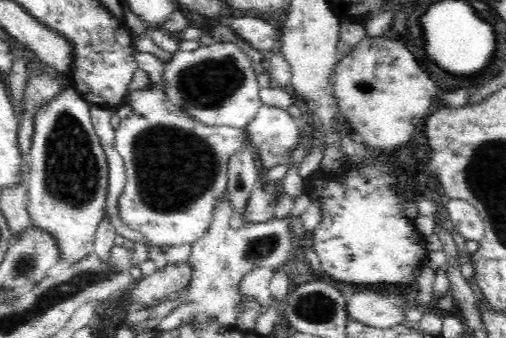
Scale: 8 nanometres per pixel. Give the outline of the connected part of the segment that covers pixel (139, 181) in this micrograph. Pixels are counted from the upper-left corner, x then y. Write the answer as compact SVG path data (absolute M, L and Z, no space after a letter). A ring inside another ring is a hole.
M163 79L161 80L159 87L156 87L155 89L152 89L152 83L150 83L145 89L130 92L126 104L131 106L131 113L126 119L121 120L120 126L115 130L115 149L123 158L125 164L123 169L126 173L126 184L123 188L122 194L119 196L119 202L117 205L119 216L130 228L142 233L150 245L159 247L178 246L178 244L193 245L200 237L208 232L210 222L212 222L212 216L214 216L214 210L216 210L216 207L214 206L216 206L216 202L224 196L224 192L227 192L228 162L230 162L230 158L236 154L236 150L240 150L240 148L249 148L248 137L246 137L247 131L221 125L208 127L195 119L190 119L188 114L182 112L177 104L173 104L173 102L170 102L167 99L165 82L163 82Z

